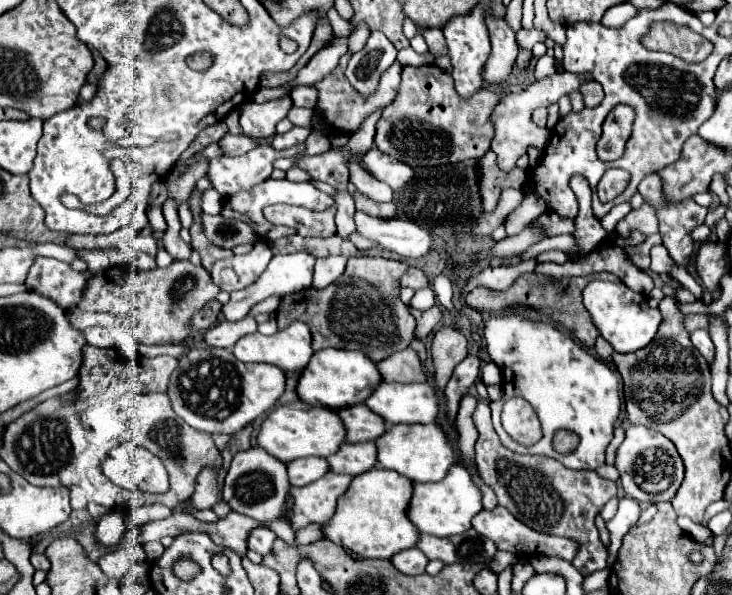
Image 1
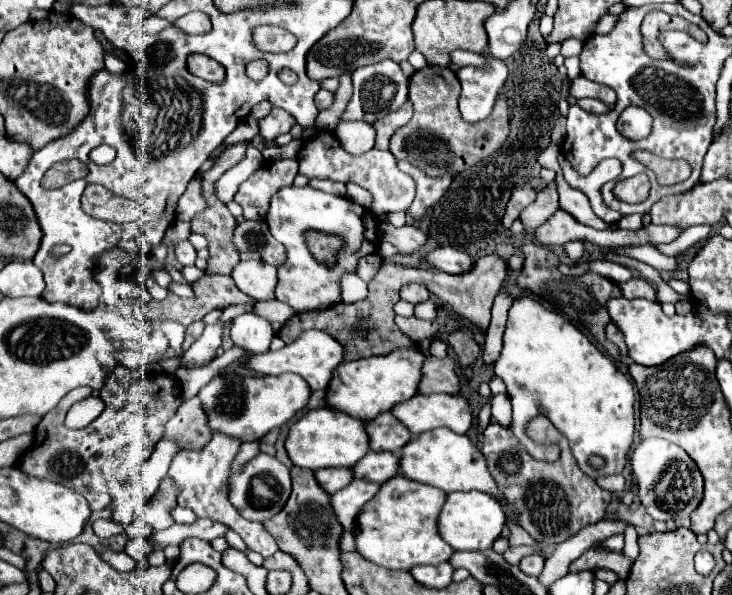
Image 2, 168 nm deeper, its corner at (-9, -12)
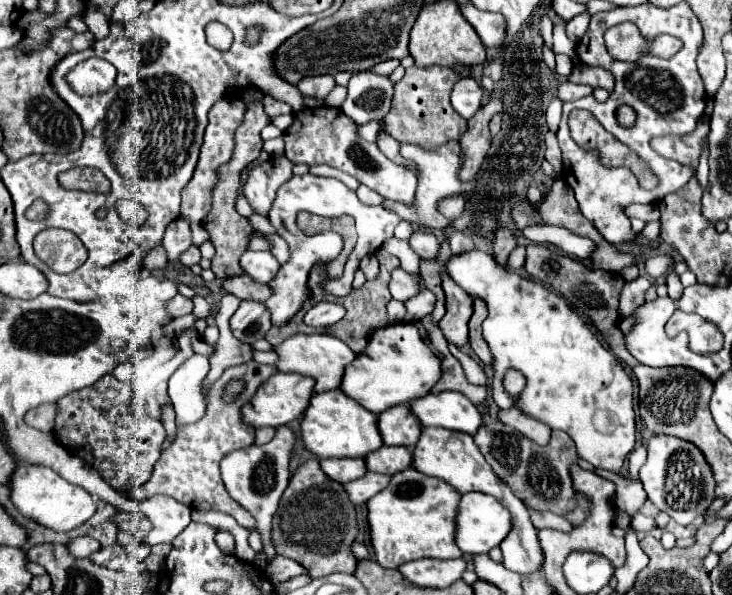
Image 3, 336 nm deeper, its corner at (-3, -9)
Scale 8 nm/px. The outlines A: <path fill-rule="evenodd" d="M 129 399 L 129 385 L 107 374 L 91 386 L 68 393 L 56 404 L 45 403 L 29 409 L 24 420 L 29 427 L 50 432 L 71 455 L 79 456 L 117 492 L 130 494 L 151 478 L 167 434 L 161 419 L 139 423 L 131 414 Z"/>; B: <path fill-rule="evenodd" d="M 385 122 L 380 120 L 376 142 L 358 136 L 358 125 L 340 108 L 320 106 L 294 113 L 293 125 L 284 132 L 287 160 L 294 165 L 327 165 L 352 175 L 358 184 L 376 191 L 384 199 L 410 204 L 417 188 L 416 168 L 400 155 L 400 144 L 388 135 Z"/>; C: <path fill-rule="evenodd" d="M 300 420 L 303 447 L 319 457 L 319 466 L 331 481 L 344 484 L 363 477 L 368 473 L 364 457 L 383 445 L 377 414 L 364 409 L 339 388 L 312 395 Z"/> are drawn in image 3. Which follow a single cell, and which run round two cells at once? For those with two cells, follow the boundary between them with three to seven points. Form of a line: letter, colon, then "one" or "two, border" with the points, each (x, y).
A: two, border (56, 404), (56, 413), (51, 432)
B: two, border (376, 142), (378, 148), (389, 158), (398, 164), (403, 164), (414, 173)
C: two, border (363, 458), (331, 457), (319, 460)

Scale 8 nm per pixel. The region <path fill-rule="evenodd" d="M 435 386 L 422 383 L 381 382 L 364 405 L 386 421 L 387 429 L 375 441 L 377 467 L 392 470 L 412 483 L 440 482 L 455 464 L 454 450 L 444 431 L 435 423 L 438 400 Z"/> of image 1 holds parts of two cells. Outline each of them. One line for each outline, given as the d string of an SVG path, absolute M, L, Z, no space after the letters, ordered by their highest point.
M381 382L364 405L381 416L387 426L435 423L438 400L435 386L422 383Z
M436 423L389 425L375 441L377 467L392 470L412 483L440 482L455 464L454 450L444 431Z

